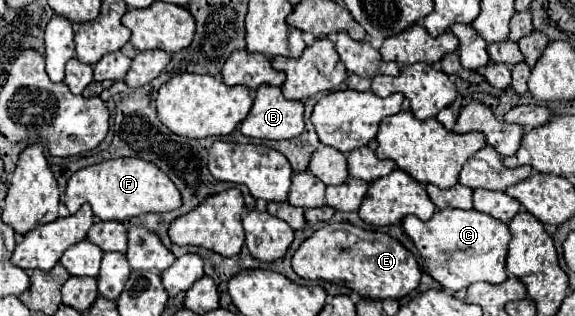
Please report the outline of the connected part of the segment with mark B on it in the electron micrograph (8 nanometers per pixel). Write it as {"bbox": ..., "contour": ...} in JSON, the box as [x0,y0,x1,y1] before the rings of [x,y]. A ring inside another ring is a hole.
{"bbox":[239,85,303,139],"contour":[[[261,85],[239,129],[257,139],[293,139],[303,131],[303,103],[285,99],[279,87]]]}

